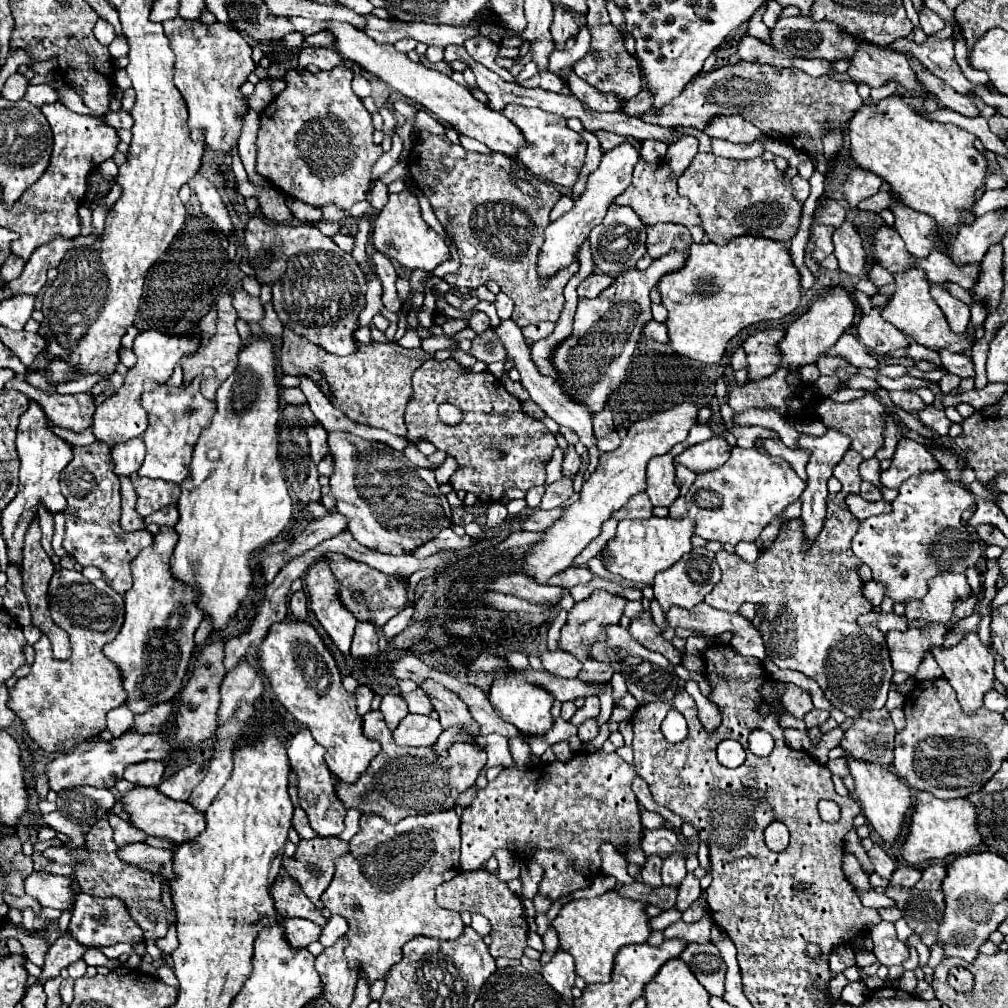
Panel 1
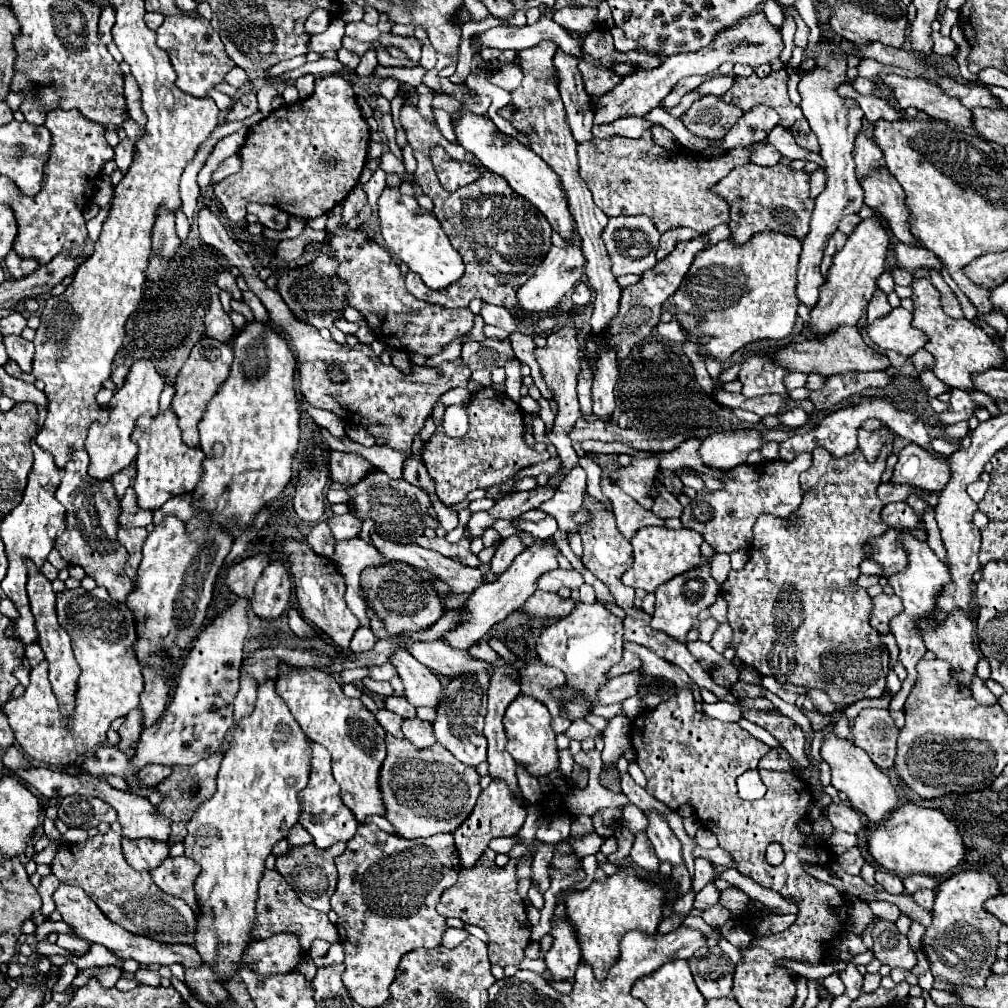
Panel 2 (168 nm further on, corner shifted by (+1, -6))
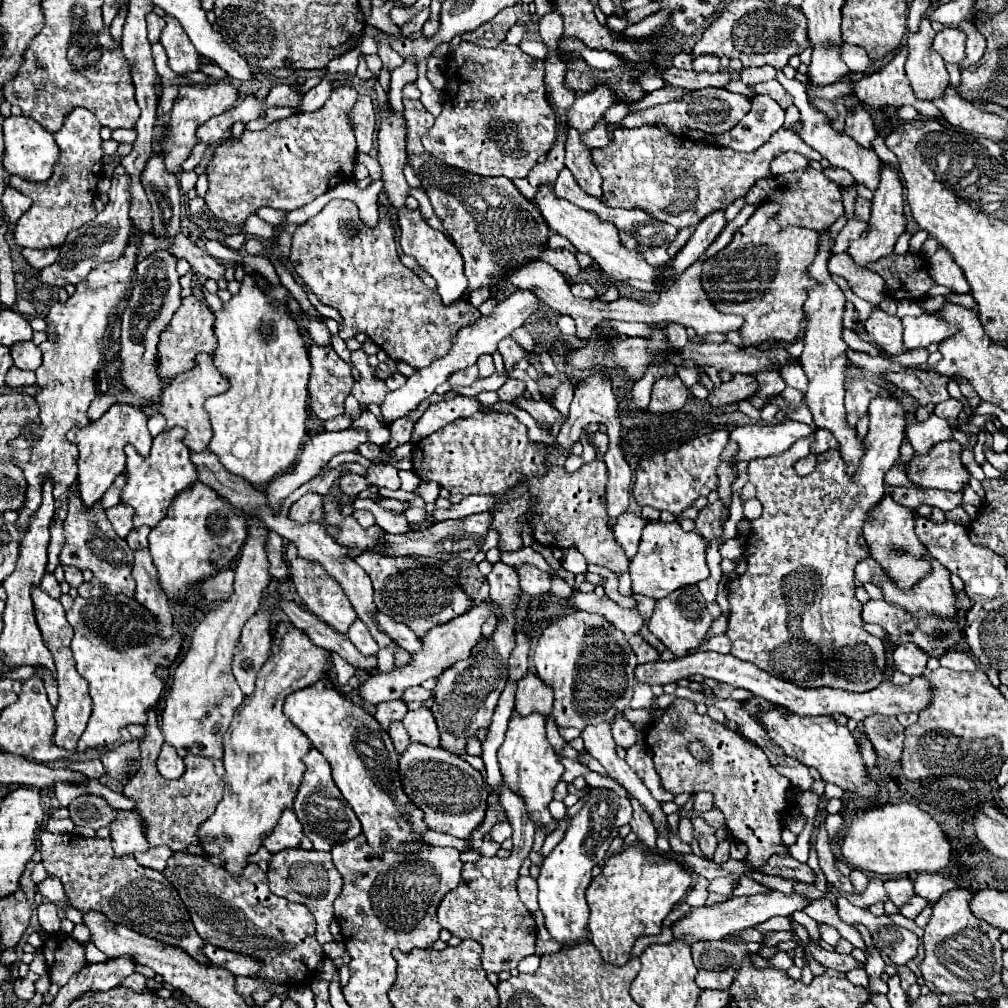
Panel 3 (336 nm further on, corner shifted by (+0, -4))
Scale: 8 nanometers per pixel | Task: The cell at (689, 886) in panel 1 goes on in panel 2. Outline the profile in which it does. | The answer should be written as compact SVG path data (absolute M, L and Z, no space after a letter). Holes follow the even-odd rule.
M701 857L695 859L695 875L693 875L693 881L691 881L691 889L697 893L697 891L701 891L711 879L713 879L711 861L701 859Z

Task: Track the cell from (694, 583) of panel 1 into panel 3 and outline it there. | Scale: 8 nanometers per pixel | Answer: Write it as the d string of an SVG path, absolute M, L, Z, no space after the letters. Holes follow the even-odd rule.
M688 585L686 589L676 589L674 593L670 593L670 597L656 601L654 615L648 619L648 629L666 649L674 653L674 657L686 657L690 649L696 649L702 645L712 623L714 623L714 617L706 609L706 599L702 597L696 585Z

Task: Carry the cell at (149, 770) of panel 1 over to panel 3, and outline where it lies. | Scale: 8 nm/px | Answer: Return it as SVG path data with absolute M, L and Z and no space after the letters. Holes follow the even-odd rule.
M168 743L162 745L162 753L158 757L158 773L166 779L178 779L182 777L182 773L186 771L186 765L184 765L184 759L176 753L176 749Z

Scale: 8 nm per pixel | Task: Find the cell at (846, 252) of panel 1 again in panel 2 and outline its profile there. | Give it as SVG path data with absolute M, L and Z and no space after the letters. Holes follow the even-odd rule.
M875 289L869 305L867 305L867 323L873 323L877 315L887 315L891 311L891 305L887 301L887 295L881 289Z

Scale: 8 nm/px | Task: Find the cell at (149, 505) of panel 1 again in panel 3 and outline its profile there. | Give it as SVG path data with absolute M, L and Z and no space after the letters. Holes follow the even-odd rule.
M116 505L112 509L106 509L106 517L112 523L114 531L118 533L118 537L126 539L126 535L130 533L130 509L126 509L126 505Z

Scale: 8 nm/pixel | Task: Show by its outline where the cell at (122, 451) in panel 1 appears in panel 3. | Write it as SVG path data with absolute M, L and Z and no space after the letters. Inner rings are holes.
M122 475L122 477L118 477L118 479L114 481L114 485L102 495L100 503L102 503L104 509L110 509L110 507L114 507L114 505L120 503L120 493L122 493L122 487L124 487L124 485L126 485L126 477Z

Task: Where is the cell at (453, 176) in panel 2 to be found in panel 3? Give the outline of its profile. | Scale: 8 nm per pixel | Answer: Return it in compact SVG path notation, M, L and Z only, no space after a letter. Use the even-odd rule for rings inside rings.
M462 41L462 43L448 55L446 65L444 65L444 75L446 75L446 81L448 81L448 85L446 85L446 89L444 89L444 93L446 93L446 95L444 95L444 109L442 109L442 113L436 117L436 125L430 127L428 133L422 137L422 141L426 141L424 149L426 149L430 155L434 155L436 159L444 161L446 165L460 167L460 169L470 171L470 173L476 173L476 175L486 175L486 177L488 177L488 175L496 175L496 177L498 177L498 175L504 175L504 177L508 177L510 181L514 181L514 179L518 179L518 177L526 177L528 171L536 165L538 157L546 155L546 153L554 147L554 143L556 143L556 117L554 117L554 111L552 111L552 107L550 107L550 103L546 101L546 95L544 95L546 87L544 87L544 61L542 61L542 59L530 57L530 55L524 53L518 45L500 43L500 45L494 47L494 49L484 49L484 47L474 45L474 43Z

